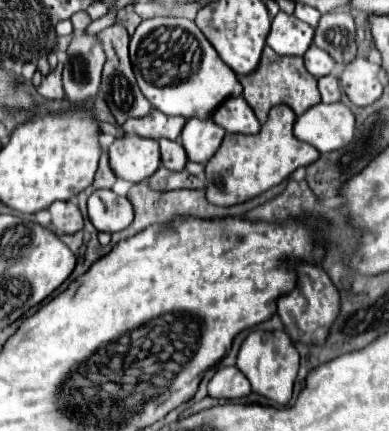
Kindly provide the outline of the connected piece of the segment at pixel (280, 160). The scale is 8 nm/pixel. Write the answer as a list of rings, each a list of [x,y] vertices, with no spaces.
[[[280,104],[270,110],[268,120],[262,124],[258,136],[226,134],[218,152],[206,162],[206,200],[216,206],[242,204],[250,198],[260,196],[268,188],[278,186],[296,168],[316,162],[320,152],[314,146],[306,142],[302,144],[294,138],[294,120],[294,112],[288,106]]]

